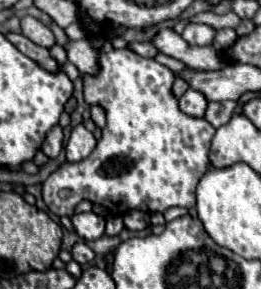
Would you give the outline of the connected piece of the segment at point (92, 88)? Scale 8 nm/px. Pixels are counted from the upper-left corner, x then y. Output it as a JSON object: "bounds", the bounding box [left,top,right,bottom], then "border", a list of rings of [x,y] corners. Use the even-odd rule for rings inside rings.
{"bounds":[43,50,215,216],"border":[[[99,50],[97,66],[97,74],[83,74],[83,96],[89,106],[101,106],[105,110],[107,124],[103,128],[103,136],[89,158],[77,164],[61,164],[43,182],[43,200],[47,208],[57,216],[71,216],[73,208],[81,200],[91,200],[93,204],[99,204],[115,214],[135,208],[143,212],[165,212],[171,206],[193,208],[197,182],[209,168],[209,146],[215,128],[205,118],[193,118],[179,110],[177,98],[171,92],[175,74],[157,64],[153,58],[141,58],[131,50]],[[61,188],[71,188],[73,194],[63,200],[57,196]]]}

